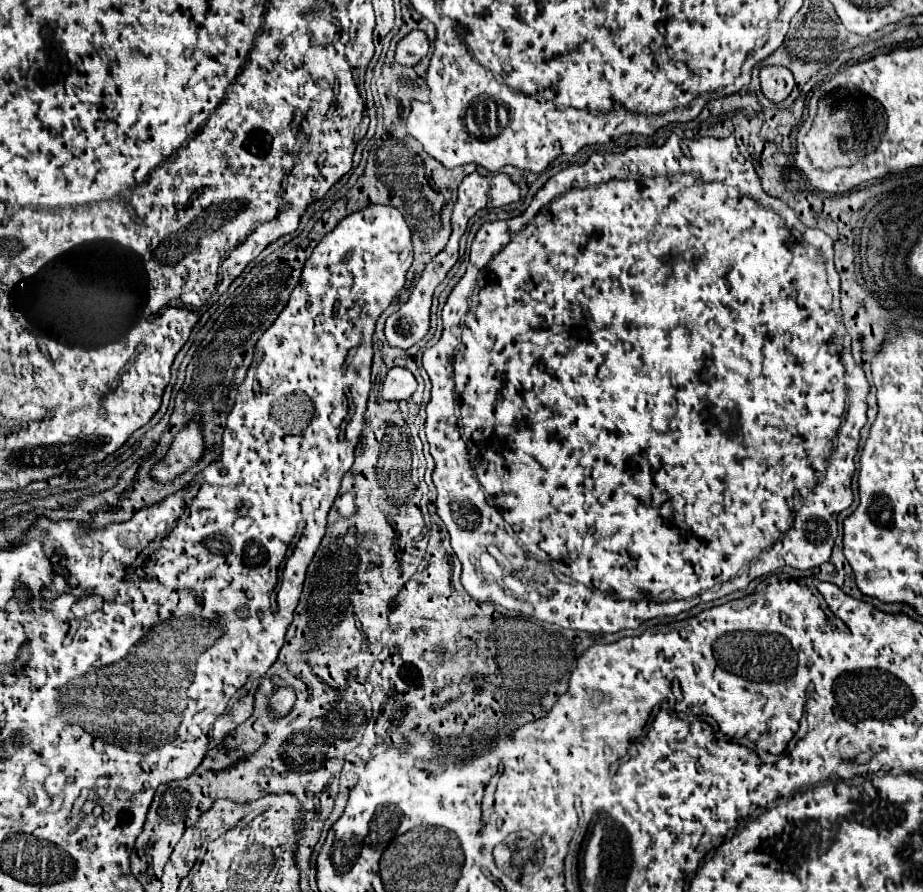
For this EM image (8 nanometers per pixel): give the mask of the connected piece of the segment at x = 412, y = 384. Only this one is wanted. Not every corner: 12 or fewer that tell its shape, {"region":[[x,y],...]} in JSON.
{"region":[[394,366],[384,378],[384,400],[408,400],[416,378]]}

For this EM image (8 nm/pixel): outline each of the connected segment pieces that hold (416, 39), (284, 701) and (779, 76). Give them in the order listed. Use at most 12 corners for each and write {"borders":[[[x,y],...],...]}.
{"borders":[[[420,30],[398,42],[396,62],[414,66],[428,54]],[[278,686],[268,698],[274,722],[286,718],[296,704],[292,686]],[[784,66],[760,68],[762,94],[778,104],[792,92]]]}

